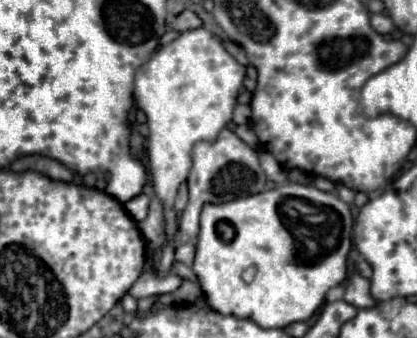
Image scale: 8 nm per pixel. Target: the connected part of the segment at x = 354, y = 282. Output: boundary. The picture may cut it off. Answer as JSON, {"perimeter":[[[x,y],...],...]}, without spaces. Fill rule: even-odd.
{"perimeter":[[[353,270],[353,276],[347,282],[343,300],[355,304],[355,308],[373,308],[377,304],[371,296],[371,282],[365,280],[357,270]]]}

